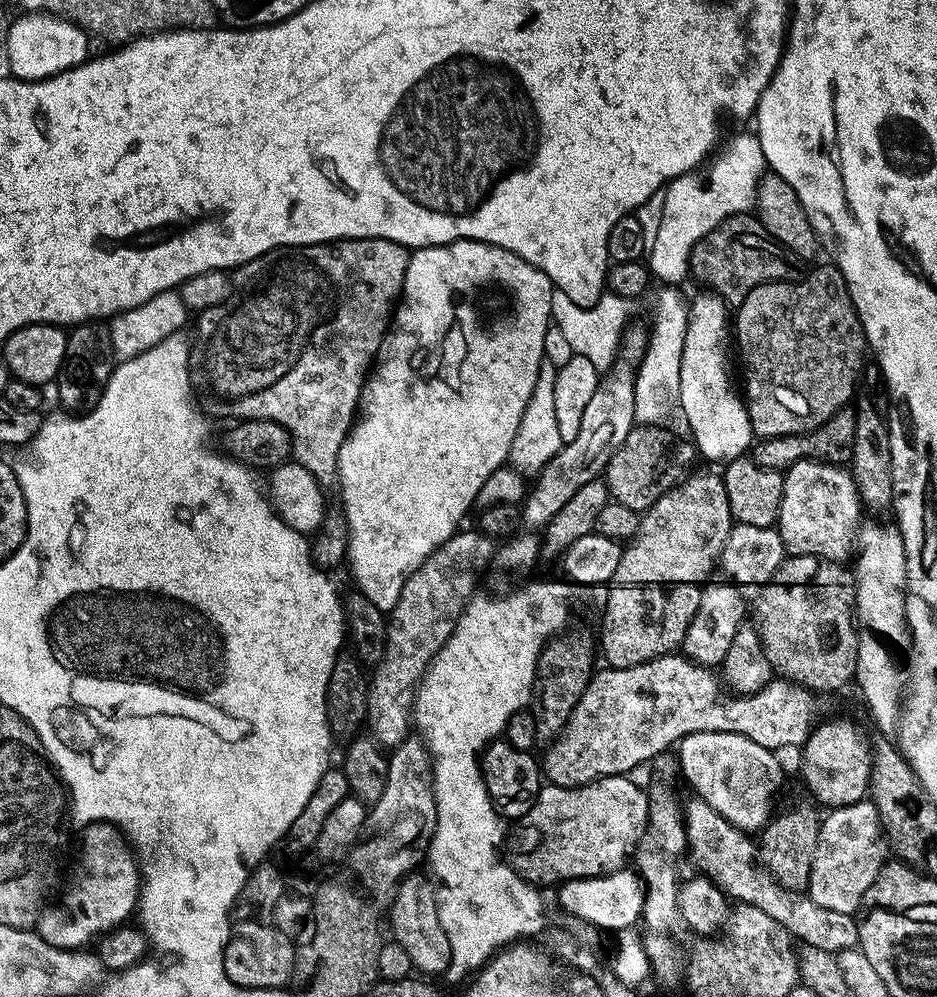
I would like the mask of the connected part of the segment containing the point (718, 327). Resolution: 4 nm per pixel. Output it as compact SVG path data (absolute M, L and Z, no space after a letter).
M707 290L701 296L691 297L688 309L688 329L686 330L685 348L682 350L681 384L682 394L678 404L692 427L691 439L701 457L708 460L727 462L739 460L753 447L754 433L748 420L745 401L739 395L732 396L732 380L728 377L728 348L730 352L730 308L721 296Z

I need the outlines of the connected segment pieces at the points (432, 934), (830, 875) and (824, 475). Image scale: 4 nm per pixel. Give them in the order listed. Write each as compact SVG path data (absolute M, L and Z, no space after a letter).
M409 875L399 883L400 888L390 910L391 937L410 955L413 967L418 972L420 970L421 975L430 976L428 974L440 974L451 967L452 951L440 918L437 885L430 878L429 881L418 875Z
M871 799L831 809L827 815L820 824L816 867L818 886L811 889L810 897L816 904L841 915L857 915L888 860L890 844L883 832L877 806Z
M799 460L793 468L784 472L784 493L780 503L778 531L785 553L791 556L817 556L820 562L844 562L853 555L861 527L860 508L862 501L856 490L856 481L843 467L821 464L815 460Z

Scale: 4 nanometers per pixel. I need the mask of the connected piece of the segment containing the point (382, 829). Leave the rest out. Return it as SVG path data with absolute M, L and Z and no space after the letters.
M409 738L388 756L388 777L382 798L371 805L366 828L371 835L390 838L396 845L413 845L420 836L431 839L436 833L436 793L432 790L430 753L419 739Z

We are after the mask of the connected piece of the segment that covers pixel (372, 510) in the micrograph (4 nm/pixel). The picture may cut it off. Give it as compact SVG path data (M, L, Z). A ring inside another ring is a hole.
M484 244L484 260L476 260L476 264L480 264L480 268L476 268L476 272L480 272L480 292L484 292L484 296L464 296L464 292L476 292L476 288L472 288L472 280L468 280L468 272L464 272L464 268L460 268L460 280L444 280L444 276L440 276L440 272L436 272L436 268L444 268L444 264L440 264L440 246L413 251L408 257L404 290L396 305L392 323L388 325L388 332L456 332L456 364L488 364L488 380L365 379L364 388L360 392L356 419L340 451L338 489L340 488L341 494L344 495L344 512L348 515L348 532L352 535L348 540L348 560L352 563L352 576L356 579L355 587L366 598L370 598L370 602L374 602L374 606L378 606L378 610L385 614L391 612L398 602L407 579L422 567L428 556L434 554L440 546L457 533L461 527L460 519L471 508L474 508L478 494L482 490L482 486L486 484L486 479L490 478L494 471L509 463L514 436L518 432L518 425L525 412L526 404L531 400L540 364L545 359L544 337L546 330L552 324L552 294L555 290L550 278L547 278L544 271L538 270L536 266L532 266L530 262L526 262L524 258L520 258L513 251L506 250L505 247ZM500 284L510 290L514 300L512 318L502 324L500 324Z

